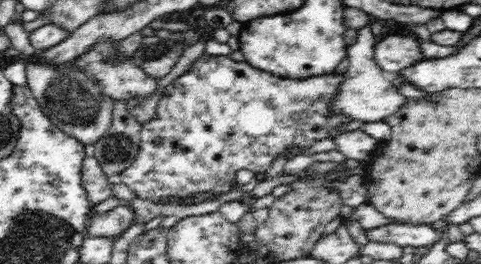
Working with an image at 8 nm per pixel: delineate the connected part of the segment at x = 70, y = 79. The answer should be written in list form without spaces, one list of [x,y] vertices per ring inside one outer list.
[[[40,60],[25,65],[25,85],[33,93],[45,119],[49,119],[55,128],[84,145],[94,145],[108,131],[116,100],[103,95],[101,85],[93,75],[72,63],[51,65]]]

